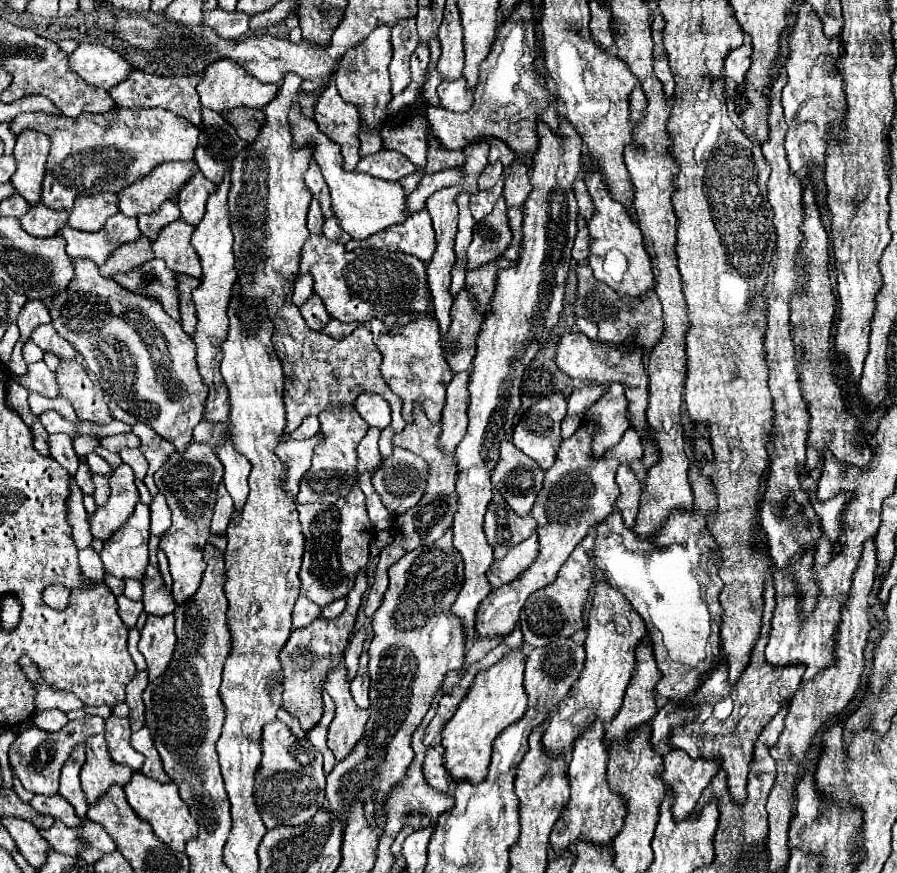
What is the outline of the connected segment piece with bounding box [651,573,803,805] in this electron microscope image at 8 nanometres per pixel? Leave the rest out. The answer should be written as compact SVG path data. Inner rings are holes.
M769 573L765 581L765 607L763 607L761 635L753 647L751 661L743 671L743 677L739 677L739 683L733 687L727 685L727 665L725 661L721 661L719 669L711 673L711 677L707 677L703 685L697 689L693 697L695 705L691 709L679 709L675 701L669 701L651 719L653 747L667 745L671 749L687 751L693 759L703 757L703 759L721 761L721 769L727 773L729 795L735 805L743 805L747 799L747 773L749 773L749 763L753 759L753 745L759 733L779 713L783 705L791 703L791 697L799 689L799 683L803 677L803 669L799 669L799 665L791 669L771 669L771 665L763 661L763 645L767 645L769 621L775 607L775 589L771 581L773 581L773 575Z

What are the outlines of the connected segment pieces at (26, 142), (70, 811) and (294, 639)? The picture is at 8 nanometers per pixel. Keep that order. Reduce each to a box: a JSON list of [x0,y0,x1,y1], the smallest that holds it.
[[11,129,51,205],[31,795,85,827],[279,571,367,731]]

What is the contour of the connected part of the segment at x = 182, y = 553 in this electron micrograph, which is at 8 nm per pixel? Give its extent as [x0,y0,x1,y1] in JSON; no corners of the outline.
[153,443,223,603]

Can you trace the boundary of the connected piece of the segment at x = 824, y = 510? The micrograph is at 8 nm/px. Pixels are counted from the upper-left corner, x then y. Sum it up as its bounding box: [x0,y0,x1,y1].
[809,491,853,557]

